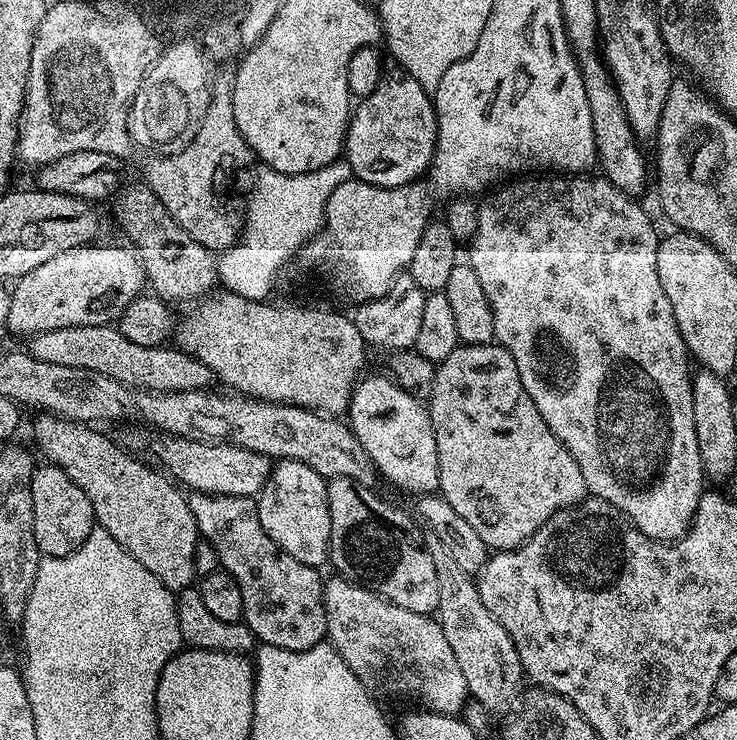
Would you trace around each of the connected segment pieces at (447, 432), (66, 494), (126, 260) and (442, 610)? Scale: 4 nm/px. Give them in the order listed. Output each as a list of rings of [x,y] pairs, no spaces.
[[[461,344],[450,358],[436,365],[430,415],[438,446],[439,495],[454,506],[454,514],[474,526],[489,549],[507,550],[524,544],[554,513],[589,495],[578,462],[546,426],[546,418],[538,414],[534,398],[526,394],[526,386],[518,378],[514,358],[500,344]]]
[[[45,463],[44,468],[37,467],[32,474],[32,505],[34,506],[34,542],[38,542],[38,550],[46,556],[65,556],[74,550],[78,550],[78,546],[82,546],[82,542],[86,542],[86,538],[97,527],[96,515],[90,506],[90,498],[86,498],[86,494],[82,494],[82,489],[78,487],[70,478],[70,474],[66,474],[66,470],[62,470],[56,464]]]
[[[96,247],[66,250],[19,277],[10,288],[7,331],[31,338],[50,330],[116,322],[130,302],[145,291],[144,263],[131,247]]]
[[[428,532],[426,543],[428,553],[434,558],[434,571],[438,574],[438,606],[434,616],[440,621],[446,642],[450,642],[450,650],[454,650],[454,658],[458,658],[458,666],[466,677],[469,697],[473,701],[476,699],[488,712],[519,709],[526,691],[526,673],[510,634],[506,634],[498,618],[486,610],[473,573],[458,566],[450,550],[446,550],[442,538]]]

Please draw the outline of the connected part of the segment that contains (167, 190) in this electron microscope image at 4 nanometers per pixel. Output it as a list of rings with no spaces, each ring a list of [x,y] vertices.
[[[217,75],[212,82],[212,100],[200,123],[198,134],[181,152],[160,154],[148,164],[148,187],[158,194],[158,202],[170,210],[170,218],[213,254],[233,248],[240,239],[245,217],[224,197],[220,188],[212,188],[224,180],[224,172],[236,172],[253,163],[252,147],[242,138],[238,122],[234,122],[232,76]]]

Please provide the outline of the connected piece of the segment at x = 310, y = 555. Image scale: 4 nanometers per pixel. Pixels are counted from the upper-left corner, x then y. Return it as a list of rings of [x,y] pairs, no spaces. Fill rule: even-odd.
[[[281,459],[264,483],[256,500],[256,509],[262,530],[266,530],[266,534],[270,534],[290,558],[298,558],[298,562],[306,562],[306,566],[315,569],[319,569],[320,564],[329,563],[330,506],[325,477],[302,462]]]

